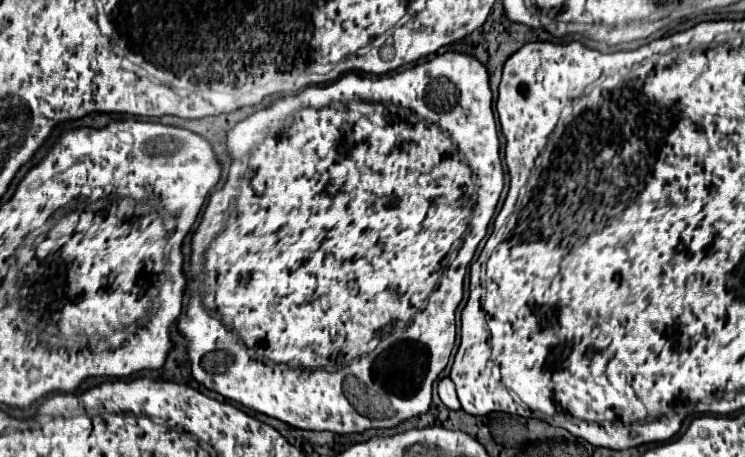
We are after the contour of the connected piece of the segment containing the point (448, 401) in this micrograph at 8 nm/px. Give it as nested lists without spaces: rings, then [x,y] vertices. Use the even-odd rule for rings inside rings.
[[[445,377],[445,379],[439,381],[439,397],[441,397],[441,401],[445,403],[447,409],[451,409],[451,411],[459,411],[461,409],[461,403],[457,399],[455,387],[453,387],[453,383],[451,383],[449,377]]]

